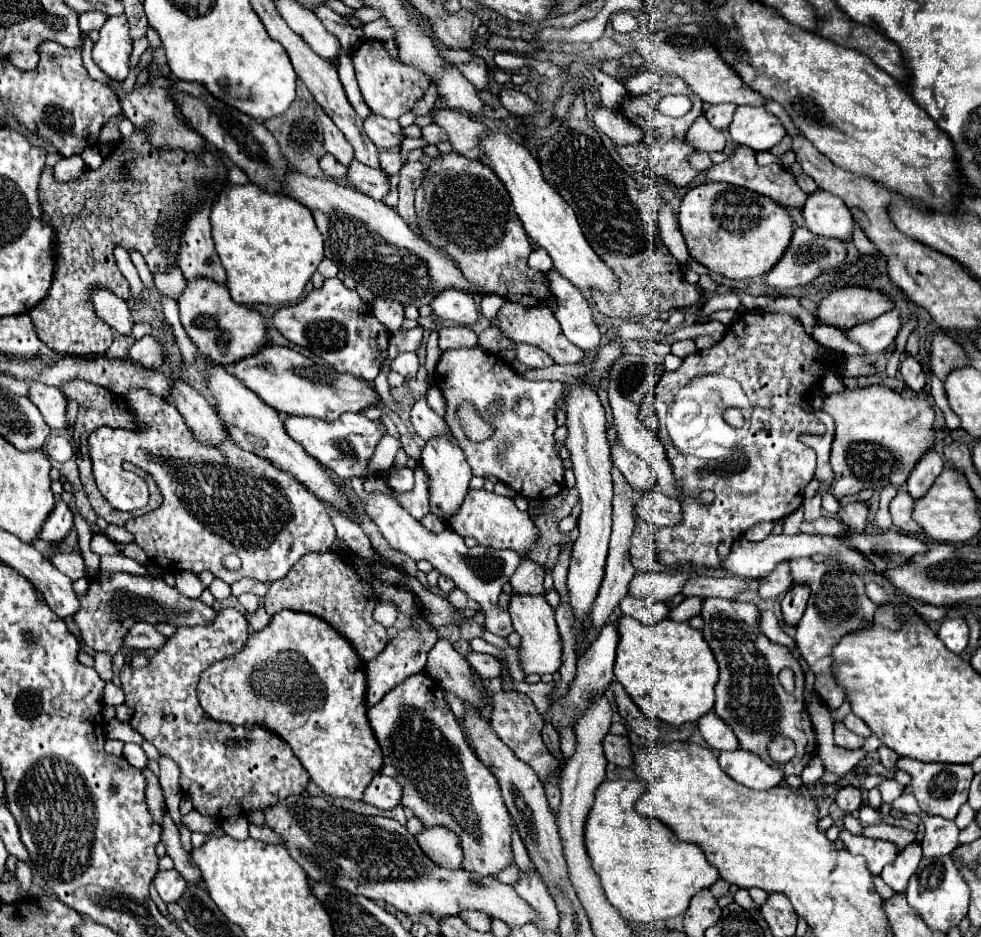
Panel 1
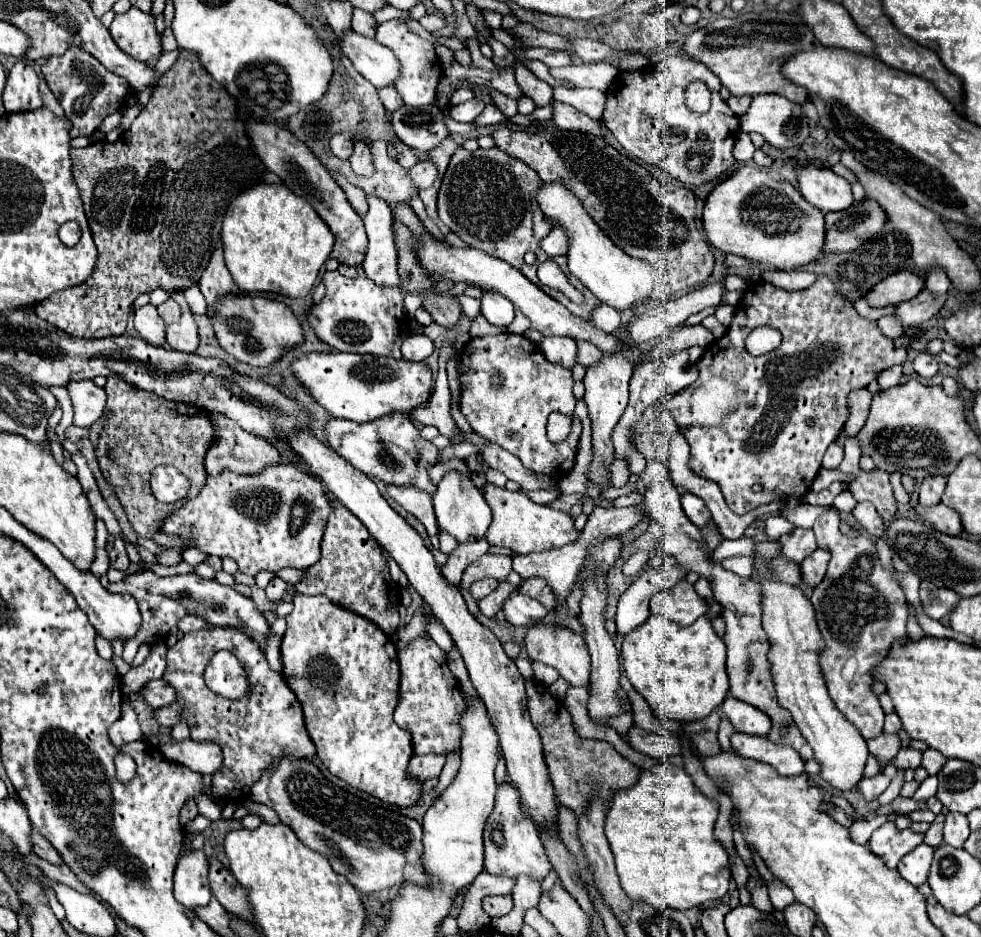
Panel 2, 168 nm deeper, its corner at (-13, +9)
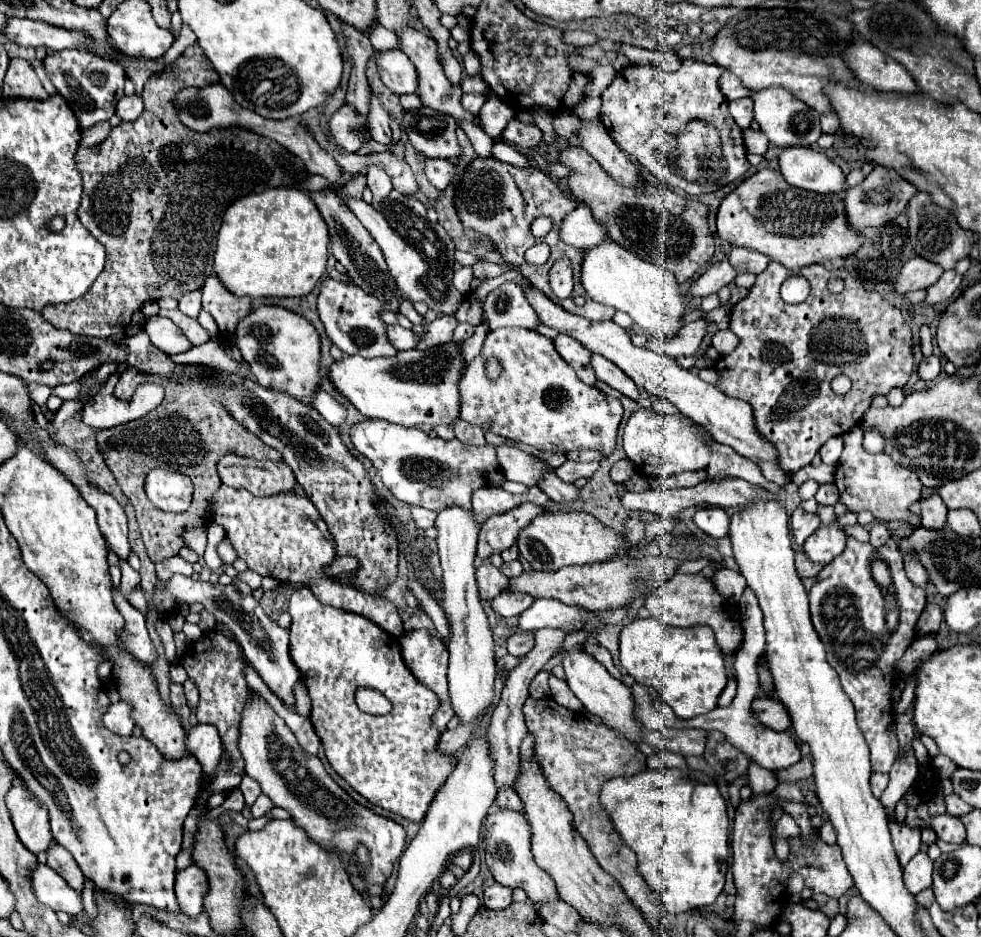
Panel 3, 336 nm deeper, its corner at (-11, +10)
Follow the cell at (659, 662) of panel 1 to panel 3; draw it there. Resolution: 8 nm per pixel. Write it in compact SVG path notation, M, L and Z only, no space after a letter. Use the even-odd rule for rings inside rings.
M634 619L620 631L620 663L636 683L652 687L660 699L680 719L704 715L716 707L716 701L726 687L724 657L714 639L714 631L706 625L672 627L658 619Z

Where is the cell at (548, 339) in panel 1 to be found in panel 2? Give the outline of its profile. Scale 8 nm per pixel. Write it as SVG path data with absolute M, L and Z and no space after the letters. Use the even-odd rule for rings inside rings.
M576 342L578 344L578 364L590 368L592 364L600 362L600 348L596 348L594 344L586 344L586 342Z

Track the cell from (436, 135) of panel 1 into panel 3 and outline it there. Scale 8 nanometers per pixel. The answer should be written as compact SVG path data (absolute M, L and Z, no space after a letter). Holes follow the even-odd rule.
M474 93L474 95L462 95L462 107L464 107L466 111L474 113L474 115L480 111L480 107L484 105L484 101L486 101L486 95L480 95L480 93Z

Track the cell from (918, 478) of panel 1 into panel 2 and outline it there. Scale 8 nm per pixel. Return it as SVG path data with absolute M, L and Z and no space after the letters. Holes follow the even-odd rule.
M936 476L936 478L928 478L920 484L918 488L918 502L922 506L934 506L940 502L942 494L944 494L944 488L946 488L946 478L944 476Z

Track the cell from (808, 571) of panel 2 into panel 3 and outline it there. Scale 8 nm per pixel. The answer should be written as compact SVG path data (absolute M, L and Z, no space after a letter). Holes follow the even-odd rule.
M818 527L818 531L804 543L804 553L812 563L828 565L844 551L846 535L840 527Z

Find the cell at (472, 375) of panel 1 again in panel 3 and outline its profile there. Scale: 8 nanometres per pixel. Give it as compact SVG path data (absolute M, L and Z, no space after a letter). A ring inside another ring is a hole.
M496 329L496 331L490 331L490 333L486 335L482 353L466 367L466 371L464 371L462 379L460 379L460 387L458 387L458 389L460 389L460 417L462 417L464 421L472 423L472 425L478 425L478 427L482 427L482 425L490 419L490 421L492 421L492 431L494 431L496 435L500 435L500 437L506 437L506 439L514 439L514 441L532 445L532 447L536 447L536 449L540 449L540 451L562 453L562 455L566 455L566 453L570 453L570 451L574 451L574 449L590 449L590 447L592 447L592 449L600 449L604 455L610 455L612 449L614 449L614 445L616 445L616 431L618 431L618 425L620 425L620 419L622 419L622 405L620 405L620 401L614 399L614 397L604 395L604 393L598 391L596 387L586 387L586 385L578 379L578 375L574 373L574 369L570 369L570 365L566 365L566 361L560 359L560 355L554 351L552 341L550 341L548 337L544 337L544 335L534 333L534 331L528 331L528 329ZM488 357L496 357L496 359L500 359L502 365L504 365L504 371L502 371L502 375L500 375L500 379L498 379L496 383L490 383L490 381L486 379L486 375L484 375L484 365L486 365L486 359L488 359ZM596 427L600 429L598 435L592 433Z

